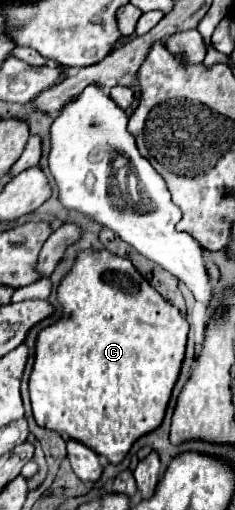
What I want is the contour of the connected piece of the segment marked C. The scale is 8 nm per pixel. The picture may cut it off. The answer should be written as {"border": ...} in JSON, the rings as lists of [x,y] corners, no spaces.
{"border":[[[80,250],[78,258],[72,266],[72,270],[60,280],[58,292],[56,292],[58,302],[62,304],[63,318],[50,324],[48,328],[42,328],[38,332],[36,338],[36,356],[34,356],[34,366],[32,366],[32,374],[30,374],[30,382],[28,382],[28,392],[30,392],[30,400],[32,400],[32,412],[36,418],[36,424],[62,432],[66,434],[66,438],[78,438],[82,444],[86,444],[88,448],[92,448],[94,452],[102,454],[108,462],[118,464],[126,452],[130,450],[132,442],[136,438],[140,438],[142,434],[154,430],[160,426],[162,418],[164,418],[164,410],[172,392],[172,386],[178,378],[178,370],[180,370],[180,362],[184,358],[184,348],[186,348],[186,334],[188,334],[188,322],[186,318],[174,308],[170,306],[140,274],[138,270],[132,266],[132,262],[128,258],[120,258],[116,254],[112,254],[110,250]]]}

